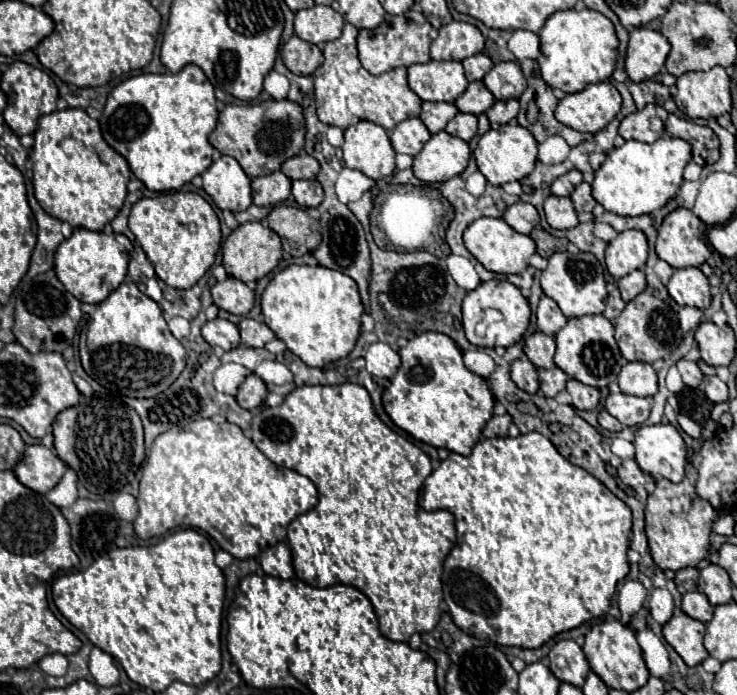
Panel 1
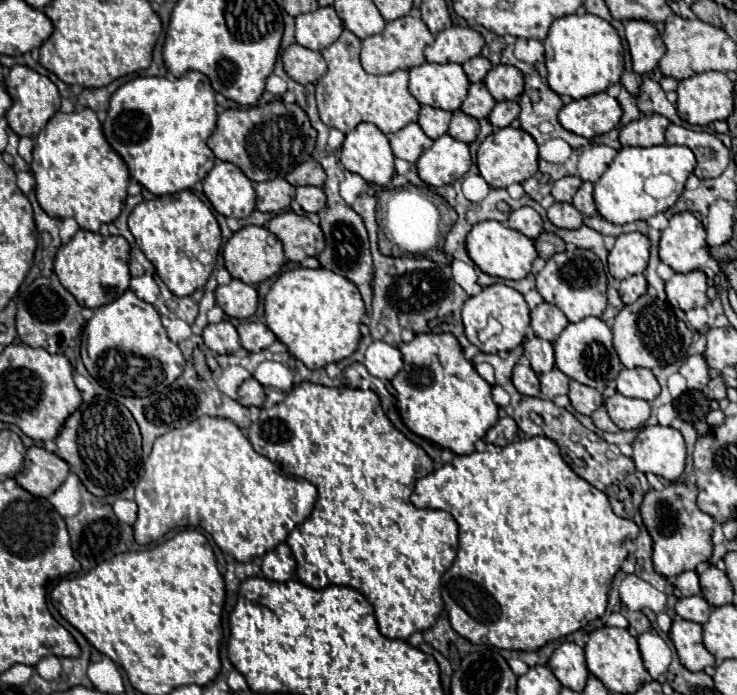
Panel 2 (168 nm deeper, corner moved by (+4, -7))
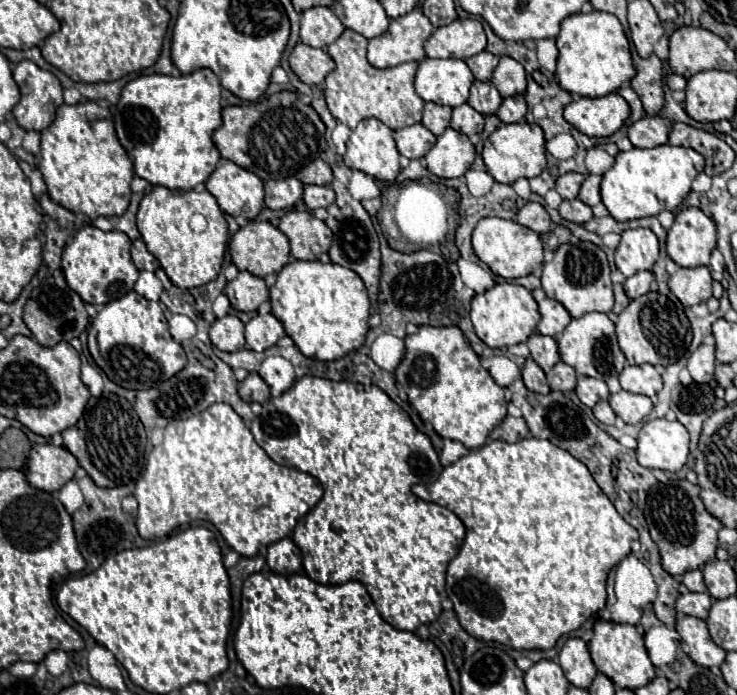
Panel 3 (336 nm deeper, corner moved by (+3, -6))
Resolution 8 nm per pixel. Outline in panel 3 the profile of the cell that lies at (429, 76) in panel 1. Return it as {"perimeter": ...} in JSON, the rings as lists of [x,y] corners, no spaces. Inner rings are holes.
{"perimeter":[[[423,59],[415,75],[415,91],[423,101],[457,107],[469,97],[473,73],[461,59]]]}

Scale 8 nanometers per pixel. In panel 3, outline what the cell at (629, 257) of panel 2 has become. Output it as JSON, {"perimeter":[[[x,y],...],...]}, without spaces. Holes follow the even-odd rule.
{"perimeter":[[[627,229],[621,233],[621,243],[615,249],[615,265],[625,275],[631,277],[637,271],[649,271],[659,257],[659,241],[651,229]]]}

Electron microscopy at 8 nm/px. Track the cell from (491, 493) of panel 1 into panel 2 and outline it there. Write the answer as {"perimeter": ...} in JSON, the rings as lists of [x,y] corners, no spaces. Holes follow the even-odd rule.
{"perimeter":[[[534,436],[528,440],[518,440],[518,442],[512,442],[508,446],[488,444],[488,448],[484,452],[454,456],[452,462],[444,464],[442,468],[434,470],[426,478],[418,480],[410,500],[416,508],[438,508],[438,510],[450,512],[460,526],[458,556],[454,560],[454,564],[442,574],[442,598],[444,598],[444,604],[448,608],[452,628],[462,638],[470,640],[472,644],[486,644],[486,646],[496,646],[496,648],[506,648],[506,650],[524,650],[524,652],[538,650],[544,644],[558,640],[560,636],[568,636],[568,634],[576,632],[578,628],[586,626],[588,622],[600,618],[606,610],[610,582],[628,556],[626,540],[634,540],[638,536],[638,526],[632,520],[624,520],[624,518],[616,516],[612,512],[608,496],[604,492],[600,492],[598,488],[594,488],[584,478],[580,478],[562,458],[558,444],[546,436]]]}

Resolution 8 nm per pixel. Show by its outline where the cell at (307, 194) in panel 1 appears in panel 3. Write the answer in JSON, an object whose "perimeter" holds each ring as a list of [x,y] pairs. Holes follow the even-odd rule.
{"perimeter":[[[305,185],[303,201],[313,211],[317,207],[329,207],[335,201],[335,193],[333,193],[331,185],[321,185],[321,187],[319,185]]]}

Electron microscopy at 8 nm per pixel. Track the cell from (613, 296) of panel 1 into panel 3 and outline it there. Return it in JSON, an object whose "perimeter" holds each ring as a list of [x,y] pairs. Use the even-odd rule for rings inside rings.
{"perimeter":[[[615,285],[615,287],[613,287],[613,293],[615,293],[615,307],[613,307],[613,313],[617,315],[617,313],[621,313],[621,311],[629,305],[629,297],[625,295],[625,291],[623,291],[621,285]]]}

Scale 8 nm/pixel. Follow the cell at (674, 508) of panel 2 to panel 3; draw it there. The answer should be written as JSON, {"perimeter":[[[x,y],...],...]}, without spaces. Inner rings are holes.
{"perimeter":[[[685,479],[675,481],[673,485],[657,483],[647,493],[645,519],[651,539],[659,547],[661,565],[669,575],[683,575],[691,569],[699,569],[709,557],[715,555],[717,531],[721,529],[721,523],[703,507],[699,485],[693,485]]]}

